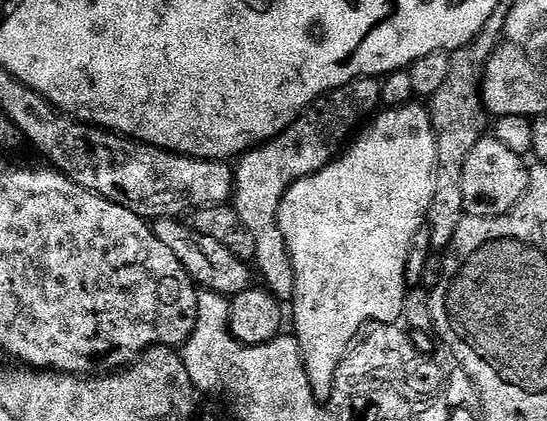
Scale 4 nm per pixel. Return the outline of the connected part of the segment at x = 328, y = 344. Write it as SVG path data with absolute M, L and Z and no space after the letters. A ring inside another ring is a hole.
M411 103L401 105L398 109L386 109L379 112L349 142L348 148L341 156L331 161L328 167L297 181L286 192L280 203L280 211L278 212L280 231L284 235L286 246L290 252L292 267L296 271L296 291L292 302L292 308L294 308L294 329L292 329L292 333L298 339L304 371L308 371L308 383L312 383L312 395L316 395L316 399L323 403L329 402L335 396L340 359L344 355L344 351L348 351L352 339L356 339L356 331L360 331L360 327L364 327L370 321L386 321L393 318L390 316L393 315L394 311L396 313L395 307L393 309L394 301L396 303L401 302L408 289L404 279L408 247L412 247L412 235L416 235L416 231L423 229L426 224L428 207L432 203L432 195L434 194L434 172L438 166L438 138L435 137L434 128L430 122L430 111L429 108L422 106L421 109L418 105L421 104Z

